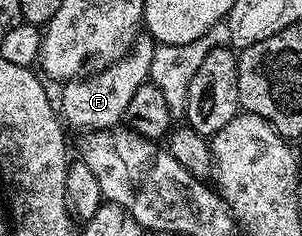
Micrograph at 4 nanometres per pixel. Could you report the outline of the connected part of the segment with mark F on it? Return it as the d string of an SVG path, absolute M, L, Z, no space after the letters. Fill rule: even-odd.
M137 38L129 54L122 56L117 63L110 63L106 67L99 68L95 72L97 75L85 74L83 77L67 80L61 86L64 88L60 91L60 103L58 99L58 111L63 122L69 128L70 126L77 127L77 132L80 133L115 128L123 120L126 107L130 104L134 93L144 83L149 82L148 70L152 60L153 46L151 38Z

